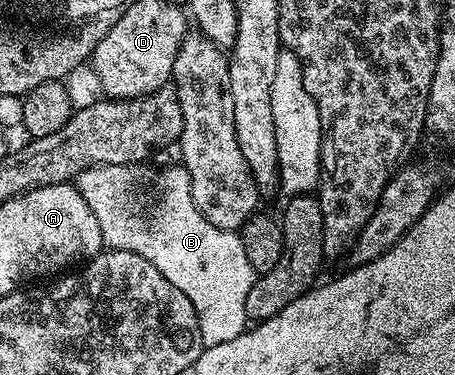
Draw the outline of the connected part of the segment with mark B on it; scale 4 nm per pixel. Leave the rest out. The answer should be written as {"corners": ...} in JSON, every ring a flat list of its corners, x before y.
{"corners":[[175,163,158,177,158,202,151,213,138,213,134,204,134,172,128,165,91,165,81,170,76,177,76,187,80,195,84,195,84,203,92,207,92,215,96,215,96,223,100,223,102,244,106,249,123,249,136,255,144,255,172,287,180,287,188,299,192,299,192,307,196,307,196,319,200,327,203,346,216,343,228,343,228,339,236,339,236,335,245,333,248,328,246,304,248,291,252,291,255,279,252,263,248,263,248,255,244,255,244,243,241,232,233,229,221,229,216,223,208,223,204,215,196,207,192,199,192,183,185,165]]}

